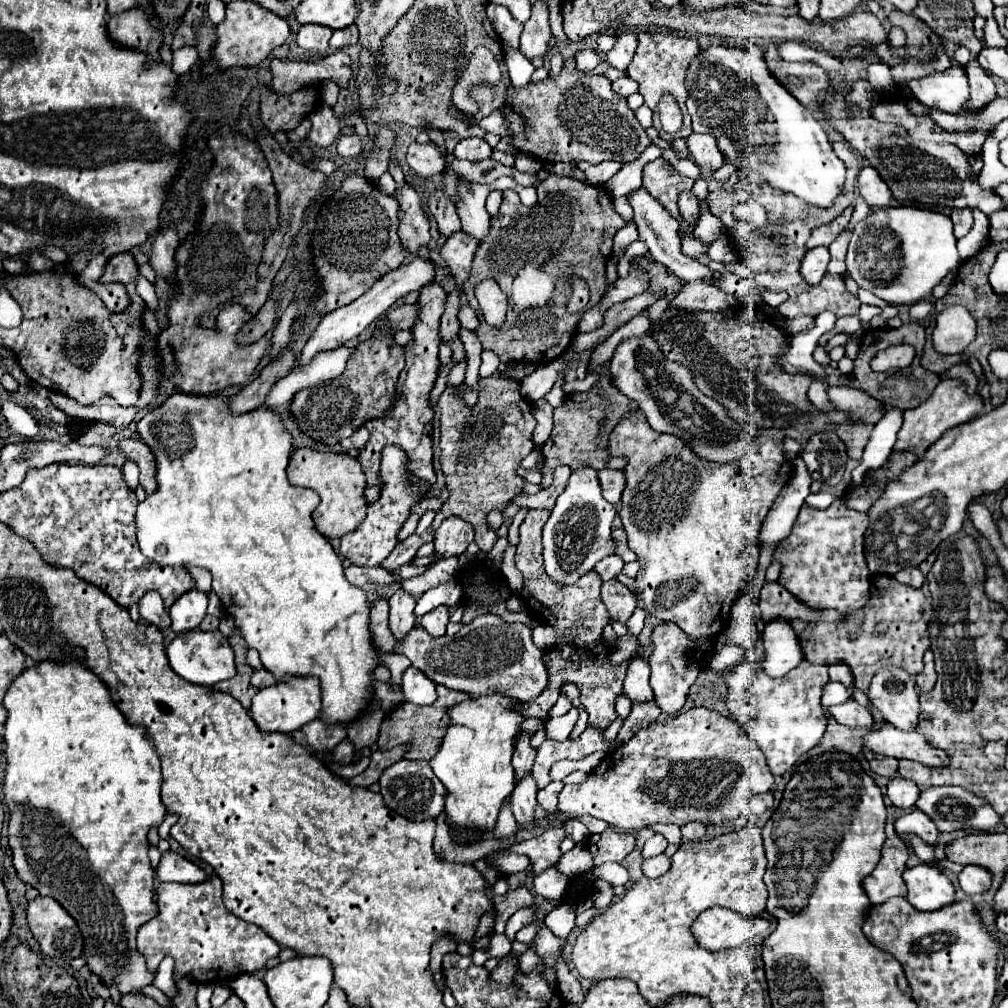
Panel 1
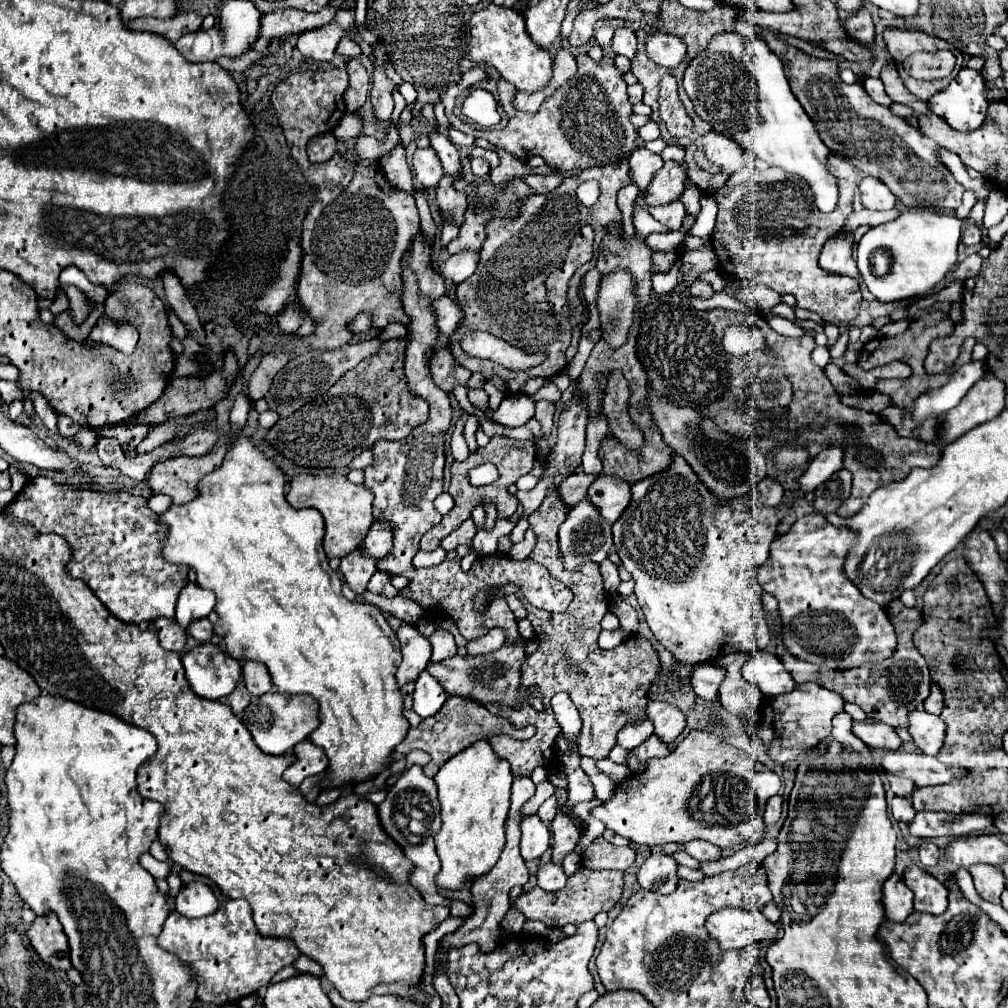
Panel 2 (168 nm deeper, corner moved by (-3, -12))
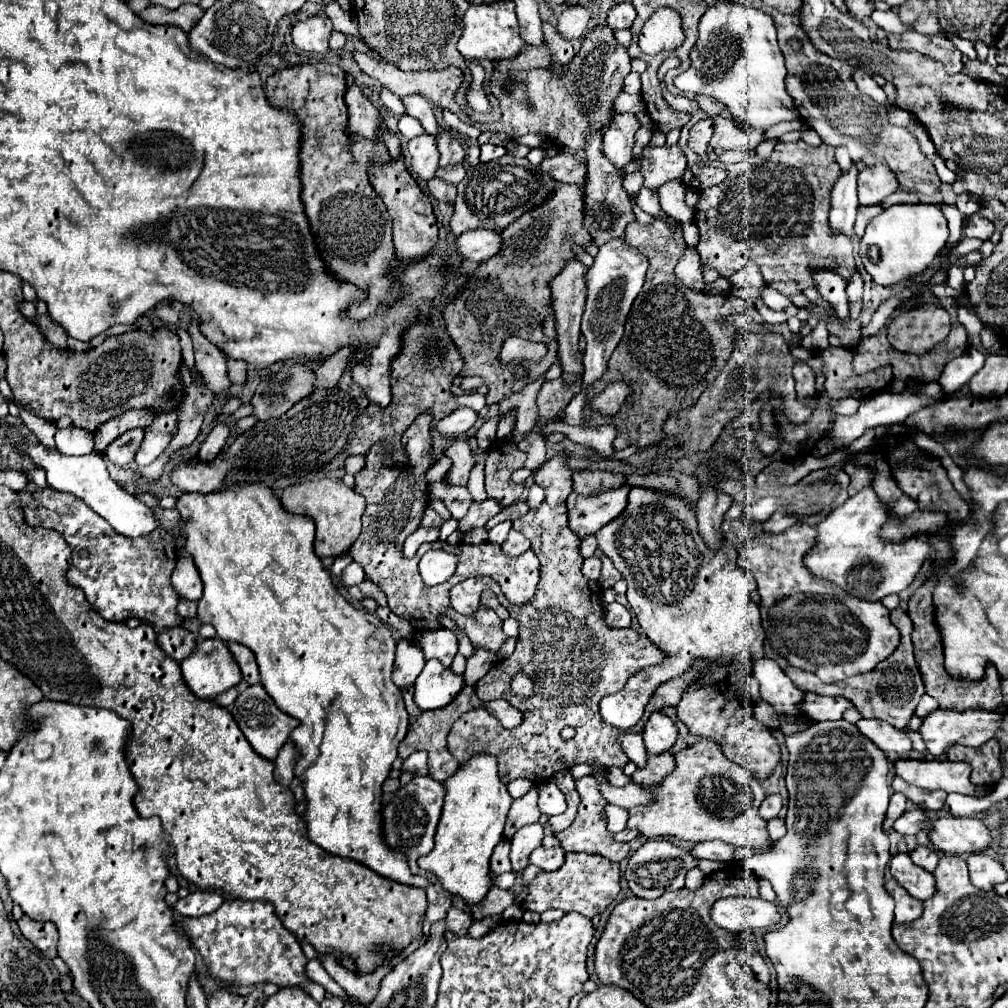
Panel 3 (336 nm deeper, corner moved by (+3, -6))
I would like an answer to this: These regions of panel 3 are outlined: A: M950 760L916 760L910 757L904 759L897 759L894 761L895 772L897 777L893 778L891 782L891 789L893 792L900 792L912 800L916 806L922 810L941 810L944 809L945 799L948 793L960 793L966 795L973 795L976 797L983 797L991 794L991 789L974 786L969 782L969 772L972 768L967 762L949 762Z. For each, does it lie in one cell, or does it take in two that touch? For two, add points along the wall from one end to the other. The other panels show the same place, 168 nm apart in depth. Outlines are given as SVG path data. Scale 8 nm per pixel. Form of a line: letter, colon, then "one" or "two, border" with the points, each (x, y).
A: two, border (897, 777), (924, 789), (943, 789), (948, 792)

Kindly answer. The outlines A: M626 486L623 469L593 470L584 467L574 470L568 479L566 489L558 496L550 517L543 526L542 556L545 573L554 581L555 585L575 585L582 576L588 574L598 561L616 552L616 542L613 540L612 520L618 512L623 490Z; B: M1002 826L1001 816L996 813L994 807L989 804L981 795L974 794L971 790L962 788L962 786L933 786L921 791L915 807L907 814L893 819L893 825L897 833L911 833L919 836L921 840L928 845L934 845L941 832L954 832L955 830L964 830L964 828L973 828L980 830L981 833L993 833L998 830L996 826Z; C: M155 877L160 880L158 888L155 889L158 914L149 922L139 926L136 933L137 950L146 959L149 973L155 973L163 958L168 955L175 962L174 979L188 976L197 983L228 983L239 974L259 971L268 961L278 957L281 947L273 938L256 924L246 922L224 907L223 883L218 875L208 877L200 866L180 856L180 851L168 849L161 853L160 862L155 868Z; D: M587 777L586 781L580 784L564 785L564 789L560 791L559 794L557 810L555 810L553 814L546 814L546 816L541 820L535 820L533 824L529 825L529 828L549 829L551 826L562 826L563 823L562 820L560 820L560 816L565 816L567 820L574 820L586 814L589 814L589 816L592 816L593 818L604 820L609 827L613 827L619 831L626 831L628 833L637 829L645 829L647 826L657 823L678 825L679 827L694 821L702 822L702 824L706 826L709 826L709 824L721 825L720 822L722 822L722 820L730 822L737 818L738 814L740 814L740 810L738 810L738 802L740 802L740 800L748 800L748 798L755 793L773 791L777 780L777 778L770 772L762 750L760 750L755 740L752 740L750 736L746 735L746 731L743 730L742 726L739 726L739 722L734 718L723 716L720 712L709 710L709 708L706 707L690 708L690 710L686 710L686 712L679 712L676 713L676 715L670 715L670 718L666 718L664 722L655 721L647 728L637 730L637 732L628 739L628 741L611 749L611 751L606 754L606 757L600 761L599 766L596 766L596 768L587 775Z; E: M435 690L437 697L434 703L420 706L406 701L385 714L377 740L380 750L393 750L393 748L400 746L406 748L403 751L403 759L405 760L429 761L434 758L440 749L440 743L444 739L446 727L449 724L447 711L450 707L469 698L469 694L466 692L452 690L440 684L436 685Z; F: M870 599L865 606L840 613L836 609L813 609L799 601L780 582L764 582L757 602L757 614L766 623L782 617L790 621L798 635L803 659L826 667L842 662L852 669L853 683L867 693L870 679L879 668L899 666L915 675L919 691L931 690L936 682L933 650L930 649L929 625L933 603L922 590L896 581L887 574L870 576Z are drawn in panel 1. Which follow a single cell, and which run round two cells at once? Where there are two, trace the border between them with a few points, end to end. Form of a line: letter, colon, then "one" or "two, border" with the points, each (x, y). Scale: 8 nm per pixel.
A: two, border (597, 471), (601, 494), (617, 506)
B: two, border (915, 807), (917, 806), (921, 809), (933, 821), (940, 832)
C: two, border (207, 877), (193, 883), (160, 881)
D: one
E: one
F: two, border (929, 647), (923, 652), (921, 669), (915, 675)

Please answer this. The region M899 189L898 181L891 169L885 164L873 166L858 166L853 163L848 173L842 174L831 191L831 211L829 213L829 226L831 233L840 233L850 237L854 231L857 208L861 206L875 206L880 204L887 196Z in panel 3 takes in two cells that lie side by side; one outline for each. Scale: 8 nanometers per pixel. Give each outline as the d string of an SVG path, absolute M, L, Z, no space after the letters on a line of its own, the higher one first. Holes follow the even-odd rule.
M853 163L850 171L840 176L831 191L831 233L840 233L848 237L853 234L857 208L860 207L857 193L858 169L859 166Z
M885 164L859 166L857 193L861 206L875 206L899 189L898 181Z

